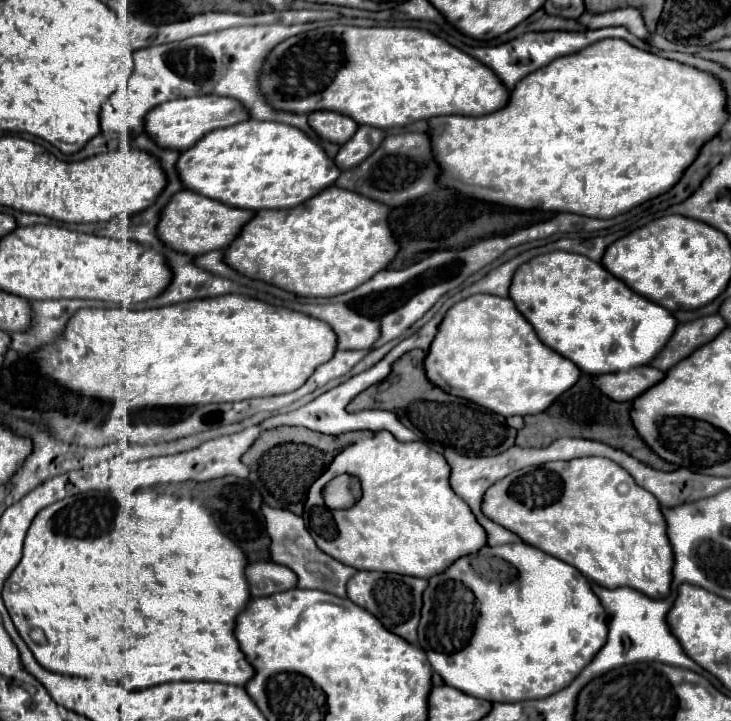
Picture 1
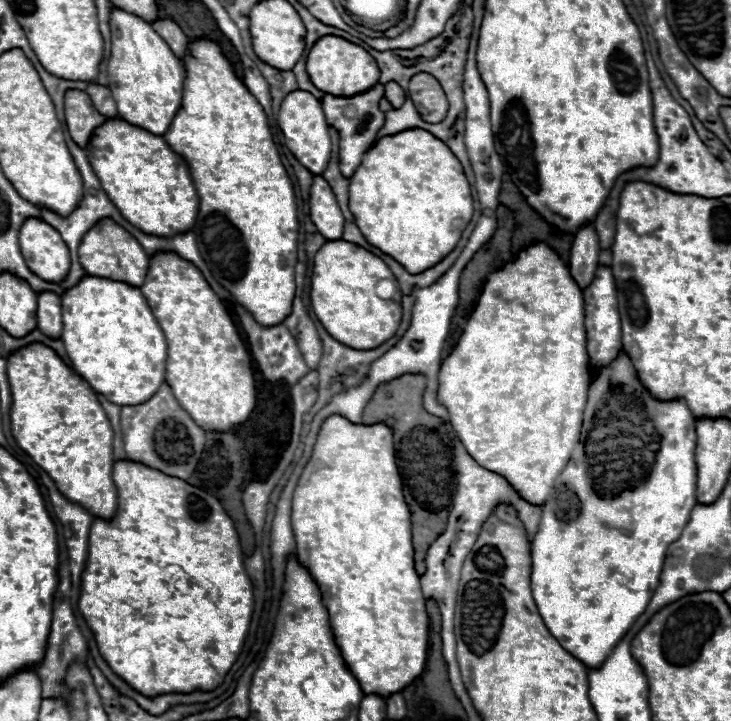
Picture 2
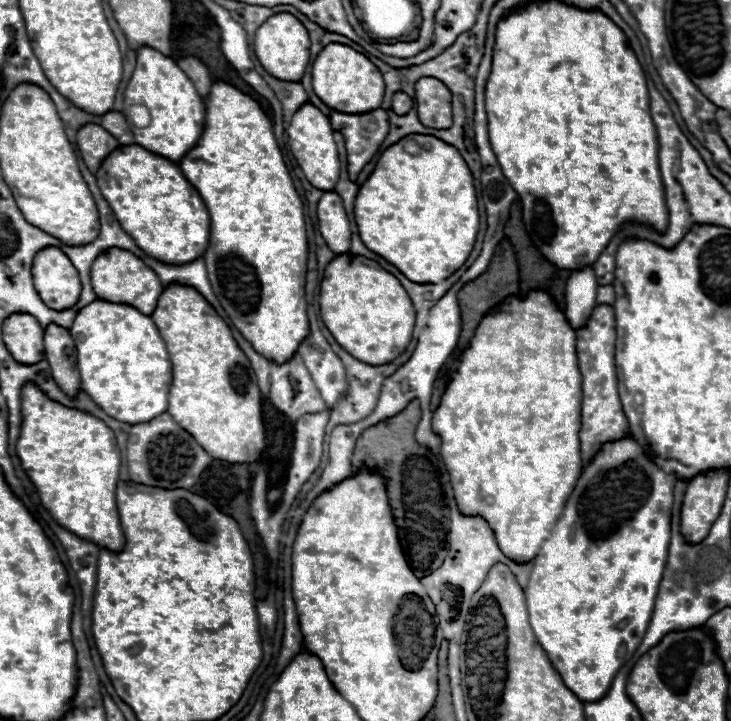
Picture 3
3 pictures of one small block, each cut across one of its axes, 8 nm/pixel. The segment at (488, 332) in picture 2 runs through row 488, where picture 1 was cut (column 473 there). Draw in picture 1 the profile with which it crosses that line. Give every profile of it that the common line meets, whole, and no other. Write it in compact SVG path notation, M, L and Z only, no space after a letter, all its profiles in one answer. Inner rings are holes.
M378 432L372 438L364 438L348 448L344 448L330 464L324 474L324 482L318 482L320 490L308 494L304 504L304 520L308 520L306 528L320 550L338 562L352 566L356 570L382 570L388 574L406 574L418 578L430 578L434 572L442 572L442 568L450 566L458 556L466 556L476 552L486 544L486 532L474 520L468 504L454 494L448 482L450 466L442 454L434 451L423 441L400 442L390 436L390 432ZM350 474L356 476L362 484L362 498L342 510L332 510L322 500L324 482L334 476Z

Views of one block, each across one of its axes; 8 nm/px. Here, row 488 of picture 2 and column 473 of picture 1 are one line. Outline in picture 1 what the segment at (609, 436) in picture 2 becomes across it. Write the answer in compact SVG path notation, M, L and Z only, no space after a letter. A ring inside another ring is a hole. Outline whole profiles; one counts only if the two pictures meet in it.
M512 542L512 544L502 544L502 546L486 546L480 548L478 552L472 552L468 556L458 558L452 566L448 566L444 572L434 574L428 578L428 586L422 596L422 616L420 616L420 626L418 626L418 646L426 652L430 668L442 676L442 680L458 688L470 696L488 700L488 702L520 702L520 700L534 700L534 698L546 698L570 684L580 670L594 658L594 652L602 648L606 642L606 612L598 600L598 596L592 592L590 582L570 564L534 548L524 542Z

